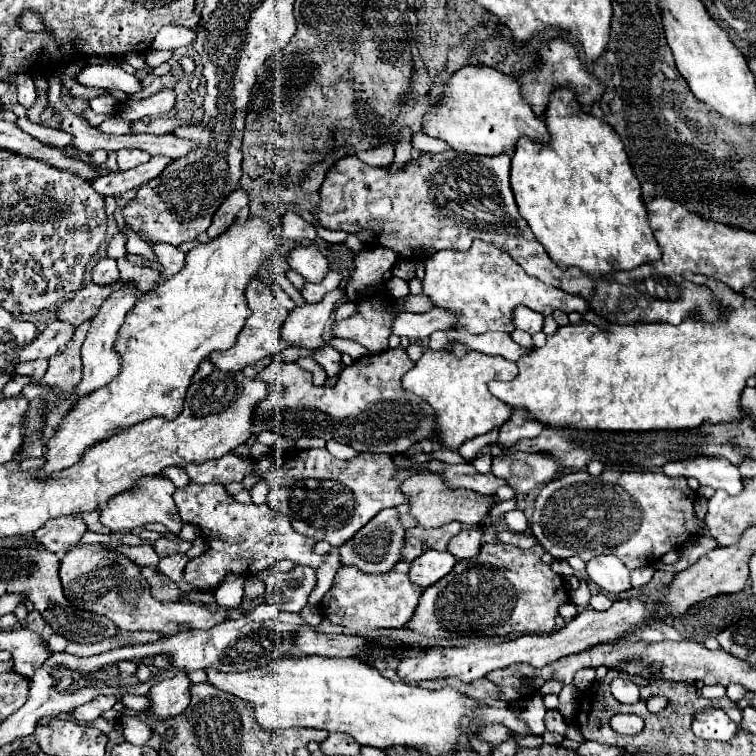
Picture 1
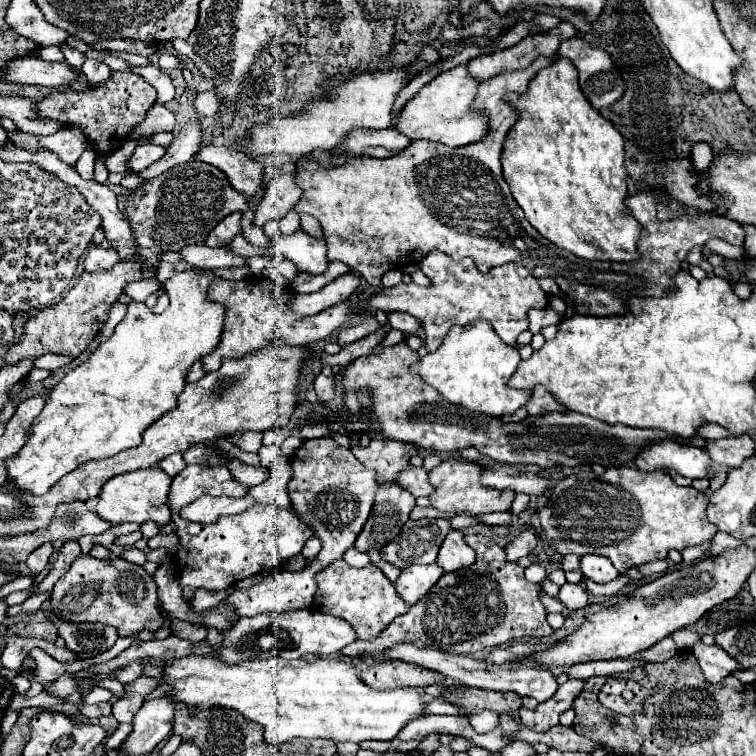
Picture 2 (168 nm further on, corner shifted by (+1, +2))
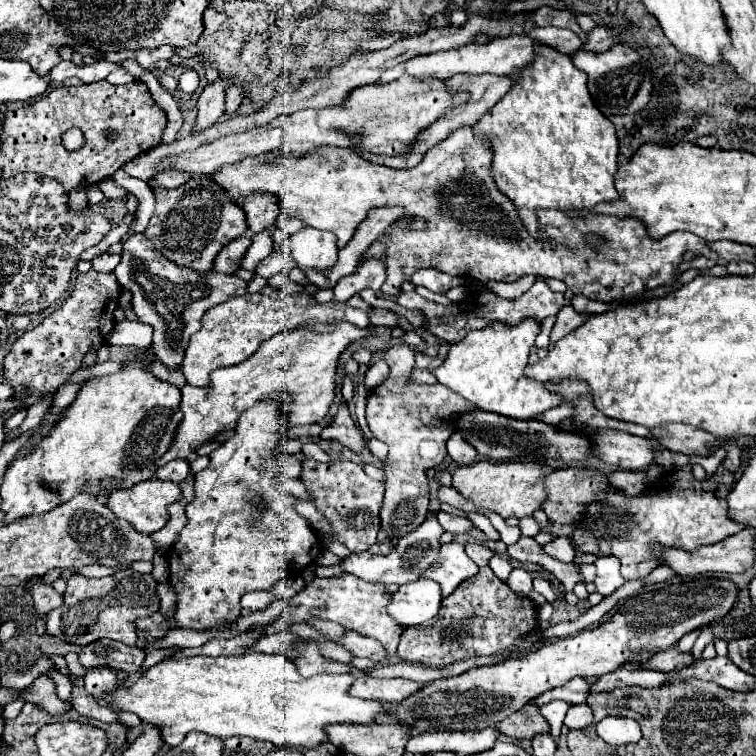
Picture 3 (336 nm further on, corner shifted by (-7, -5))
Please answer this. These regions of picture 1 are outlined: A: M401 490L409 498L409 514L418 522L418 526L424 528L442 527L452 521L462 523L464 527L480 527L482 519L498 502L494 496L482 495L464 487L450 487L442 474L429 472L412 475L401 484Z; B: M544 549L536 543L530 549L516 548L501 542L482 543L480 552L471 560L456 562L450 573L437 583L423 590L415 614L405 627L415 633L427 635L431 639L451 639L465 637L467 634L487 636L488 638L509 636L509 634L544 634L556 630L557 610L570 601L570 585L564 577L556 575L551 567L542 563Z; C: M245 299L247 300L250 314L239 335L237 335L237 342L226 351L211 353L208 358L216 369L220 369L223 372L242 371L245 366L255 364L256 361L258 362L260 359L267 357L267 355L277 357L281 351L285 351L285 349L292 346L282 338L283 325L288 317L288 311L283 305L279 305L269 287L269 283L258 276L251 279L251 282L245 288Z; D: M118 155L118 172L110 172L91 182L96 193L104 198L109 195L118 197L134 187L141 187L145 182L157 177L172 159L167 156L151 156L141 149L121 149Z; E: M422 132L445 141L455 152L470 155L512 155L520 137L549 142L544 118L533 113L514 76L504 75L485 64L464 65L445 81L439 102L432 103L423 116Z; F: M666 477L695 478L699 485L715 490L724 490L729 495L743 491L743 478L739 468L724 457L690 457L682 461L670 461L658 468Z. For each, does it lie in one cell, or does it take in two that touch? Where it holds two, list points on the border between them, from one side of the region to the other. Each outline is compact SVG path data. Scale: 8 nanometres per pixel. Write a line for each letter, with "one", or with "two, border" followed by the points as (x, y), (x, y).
A: one
B: one
C: one
D: two, border (152, 158), (145, 163), (119, 170)
E: one
F: one

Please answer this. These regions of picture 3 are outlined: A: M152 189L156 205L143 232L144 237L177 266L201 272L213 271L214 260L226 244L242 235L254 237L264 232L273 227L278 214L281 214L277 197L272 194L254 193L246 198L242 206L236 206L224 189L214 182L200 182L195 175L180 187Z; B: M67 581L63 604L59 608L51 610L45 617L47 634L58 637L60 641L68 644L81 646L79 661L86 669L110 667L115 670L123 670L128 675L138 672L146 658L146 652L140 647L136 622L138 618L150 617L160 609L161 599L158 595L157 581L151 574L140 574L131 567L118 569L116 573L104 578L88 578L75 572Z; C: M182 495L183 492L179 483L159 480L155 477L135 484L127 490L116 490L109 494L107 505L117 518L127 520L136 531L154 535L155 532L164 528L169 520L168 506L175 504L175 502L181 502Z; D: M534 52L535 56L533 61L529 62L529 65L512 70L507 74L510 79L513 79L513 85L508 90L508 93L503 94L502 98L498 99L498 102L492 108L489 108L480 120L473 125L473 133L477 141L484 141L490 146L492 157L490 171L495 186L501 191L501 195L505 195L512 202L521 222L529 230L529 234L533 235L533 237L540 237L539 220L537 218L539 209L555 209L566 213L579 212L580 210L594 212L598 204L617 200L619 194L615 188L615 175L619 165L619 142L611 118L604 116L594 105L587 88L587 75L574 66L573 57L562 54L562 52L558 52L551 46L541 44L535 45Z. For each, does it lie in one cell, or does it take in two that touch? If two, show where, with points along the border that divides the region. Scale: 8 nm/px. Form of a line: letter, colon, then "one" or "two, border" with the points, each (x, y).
A: two, border (241, 206), (246, 218), (248, 228), (246, 232), (248, 234)
B: two, border (139, 645), (126, 644), (122, 641), (102, 637), (82, 647)
C: one
D: one

